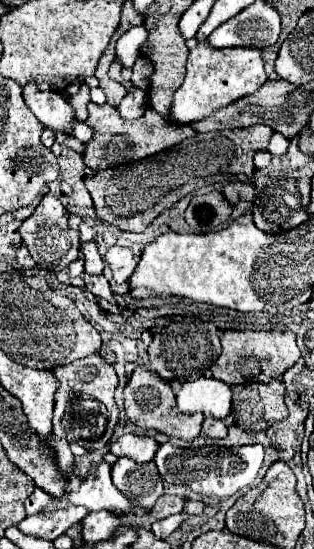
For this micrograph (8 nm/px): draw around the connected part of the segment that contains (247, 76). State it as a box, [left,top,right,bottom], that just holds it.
[172,40,266,124]

